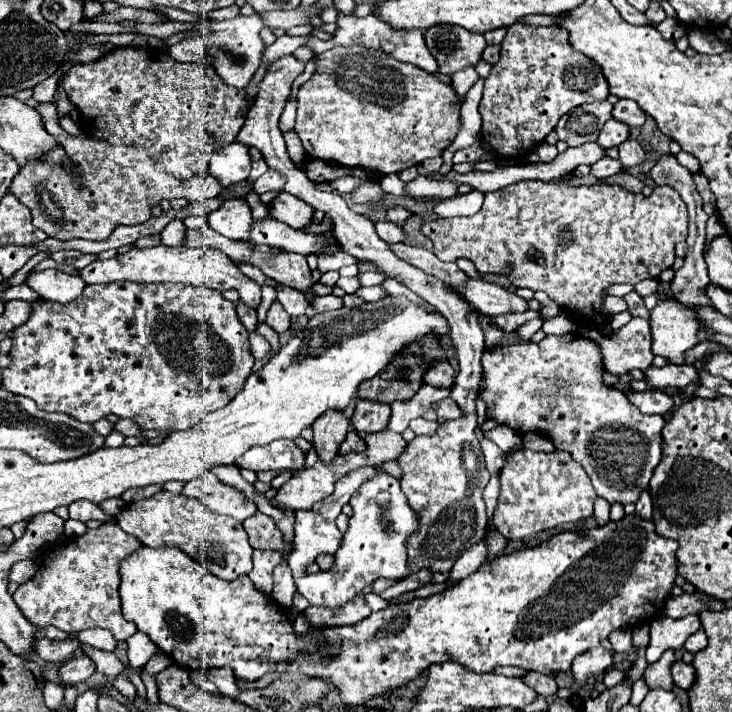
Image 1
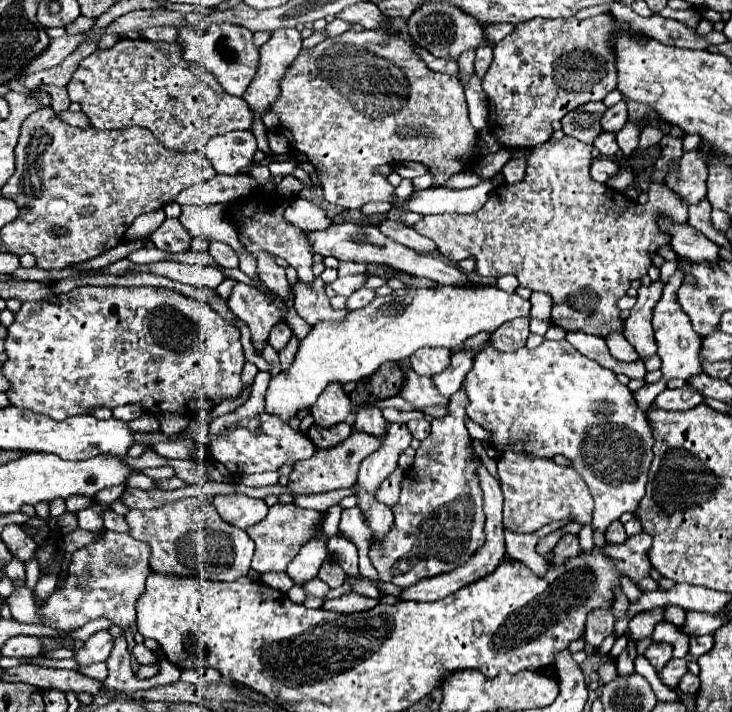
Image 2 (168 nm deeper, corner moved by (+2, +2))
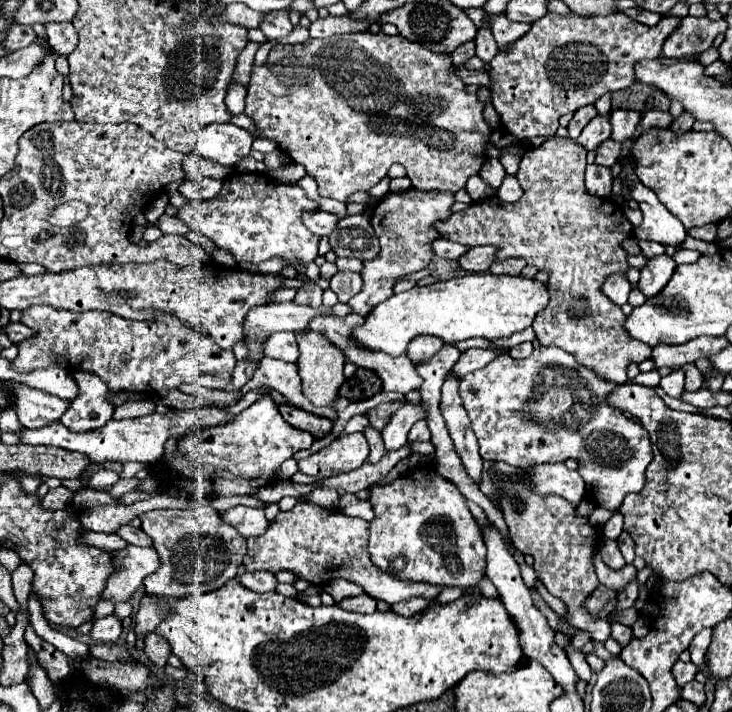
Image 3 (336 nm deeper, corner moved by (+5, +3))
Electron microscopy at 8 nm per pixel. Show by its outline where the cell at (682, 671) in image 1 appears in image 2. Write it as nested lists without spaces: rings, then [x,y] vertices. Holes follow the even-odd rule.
[[[686,672],[686,674],[682,676],[682,680],[680,680],[678,688],[680,688],[682,692],[686,692],[686,694],[696,694],[696,690],[700,688],[700,680],[698,680],[698,676],[696,676],[696,674]]]

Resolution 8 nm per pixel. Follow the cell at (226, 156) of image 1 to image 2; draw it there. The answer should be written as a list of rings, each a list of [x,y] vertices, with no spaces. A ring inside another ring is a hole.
[[[236,130],[212,138],[204,146],[204,154],[218,174],[238,174],[252,164],[256,138],[250,130]]]

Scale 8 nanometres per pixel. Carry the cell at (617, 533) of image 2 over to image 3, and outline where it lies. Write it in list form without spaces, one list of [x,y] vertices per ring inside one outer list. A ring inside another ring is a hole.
[[[605,539],[603,545],[601,545],[601,549],[599,549],[599,553],[601,553],[603,563],[605,563],[609,569],[623,569],[625,559],[623,559],[623,555],[621,555],[621,551],[619,551],[619,547],[617,547],[615,541]]]

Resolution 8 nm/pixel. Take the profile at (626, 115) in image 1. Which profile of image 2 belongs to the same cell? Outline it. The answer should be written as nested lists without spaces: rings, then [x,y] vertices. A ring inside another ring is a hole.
[[[618,102],[616,106],[608,108],[606,114],[602,116],[602,130],[608,132],[620,132],[624,128],[624,124],[628,122],[628,106],[626,102]]]

